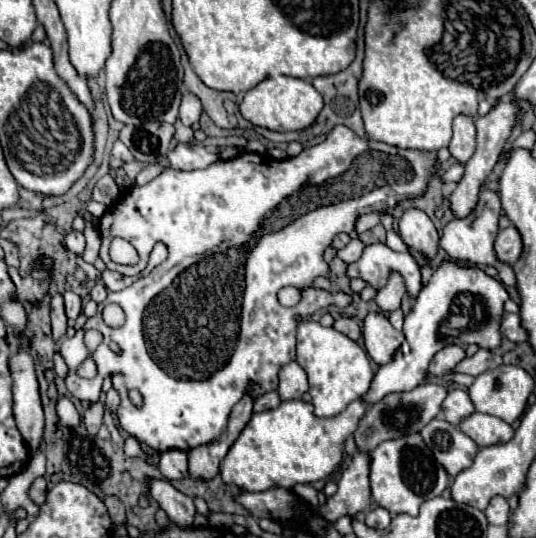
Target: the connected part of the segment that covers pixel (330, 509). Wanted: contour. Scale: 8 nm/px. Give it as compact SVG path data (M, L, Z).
M356 453L348 469L342 471L338 491L332 497L326 497L326 503L320 505L320 515L342 517L342 515L356 515L358 511L368 509L372 501L368 471L370 471L368 453Z

